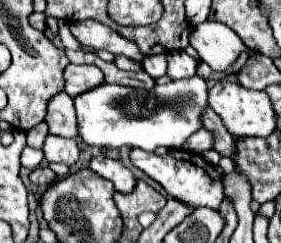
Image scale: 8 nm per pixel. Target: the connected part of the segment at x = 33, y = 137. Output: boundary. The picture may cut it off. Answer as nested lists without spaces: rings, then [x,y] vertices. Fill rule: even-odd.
[[[42,122],[42,124],[34,126],[32,130],[26,132],[26,136],[28,136],[28,146],[32,146],[32,148],[42,148],[42,144],[44,144],[44,140],[46,140],[46,136],[48,136],[48,124]]]

